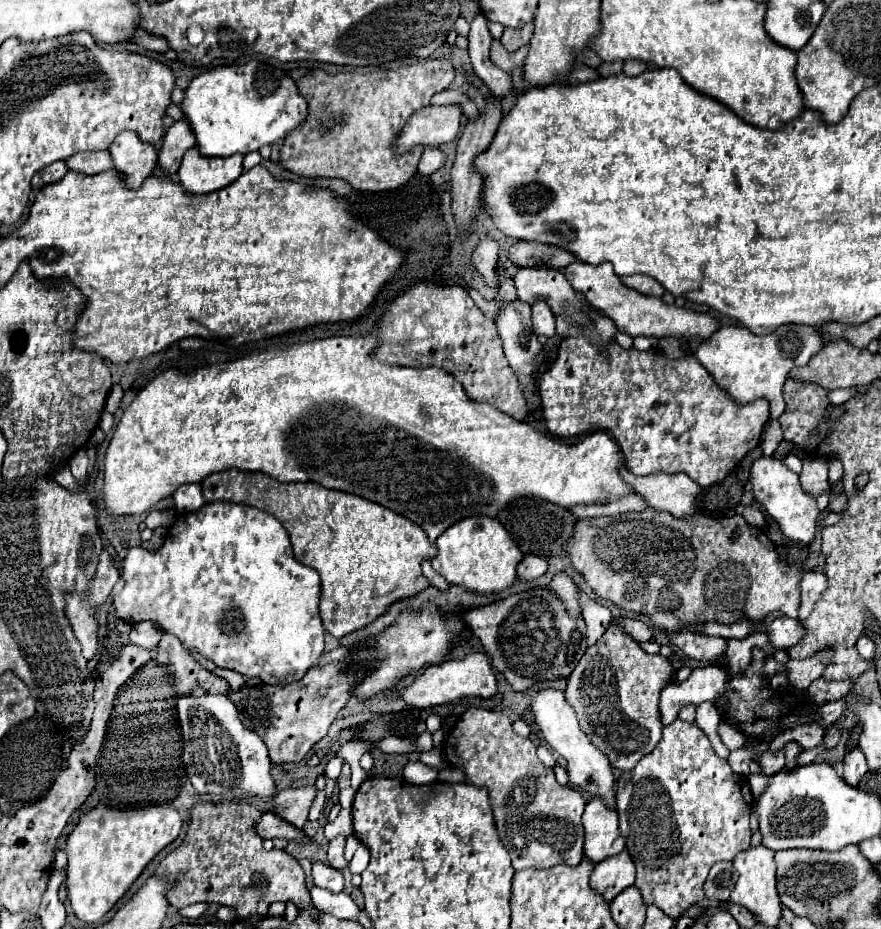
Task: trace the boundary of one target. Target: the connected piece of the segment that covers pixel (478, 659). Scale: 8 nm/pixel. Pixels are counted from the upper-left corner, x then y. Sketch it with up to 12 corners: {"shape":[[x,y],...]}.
{"shape":[[483,652],[427,666],[405,688],[415,708],[496,693]]}

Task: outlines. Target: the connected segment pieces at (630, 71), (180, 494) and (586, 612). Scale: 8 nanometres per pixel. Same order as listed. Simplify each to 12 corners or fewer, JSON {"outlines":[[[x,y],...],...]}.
{"outlines":[[[627,60],[623,74],[639,76],[645,72],[645,62]],[[183,484],[171,494],[179,514],[205,504],[199,484]],[[577,588],[587,644],[591,646],[607,630],[611,610]]]}

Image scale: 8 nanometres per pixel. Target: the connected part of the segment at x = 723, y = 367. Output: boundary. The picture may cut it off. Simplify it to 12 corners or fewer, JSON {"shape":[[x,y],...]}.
{"shape":[[783,324],[767,336],[725,326],[695,358],[735,400],[781,390],[827,340],[819,326]]}

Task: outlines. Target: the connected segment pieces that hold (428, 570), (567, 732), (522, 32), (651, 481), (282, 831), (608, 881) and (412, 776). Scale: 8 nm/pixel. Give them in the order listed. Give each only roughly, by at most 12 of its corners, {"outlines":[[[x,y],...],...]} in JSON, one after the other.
{"outlines":[[[423,560],[423,576],[439,590],[449,588],[447,580],[431,568],[429,560]],[[555,688],[529,710],[547,744],[567,760],[569,784],[615,804],[609,760],[581,732]],[[533,24],[519,30],[505,28],[501,44],[515,52],[529,44]],[[685,474],[621,476],[655,510],[695,516],[703,488]],[[271,812],[255,822],[255,832],[265,838],[299,840],[301,832]],[[627,850],[601,860],[591,874],[607,902],[635,882]],[[409,762],[403,778],[411,784],[431,784],[437,768],[423,762]]]}

